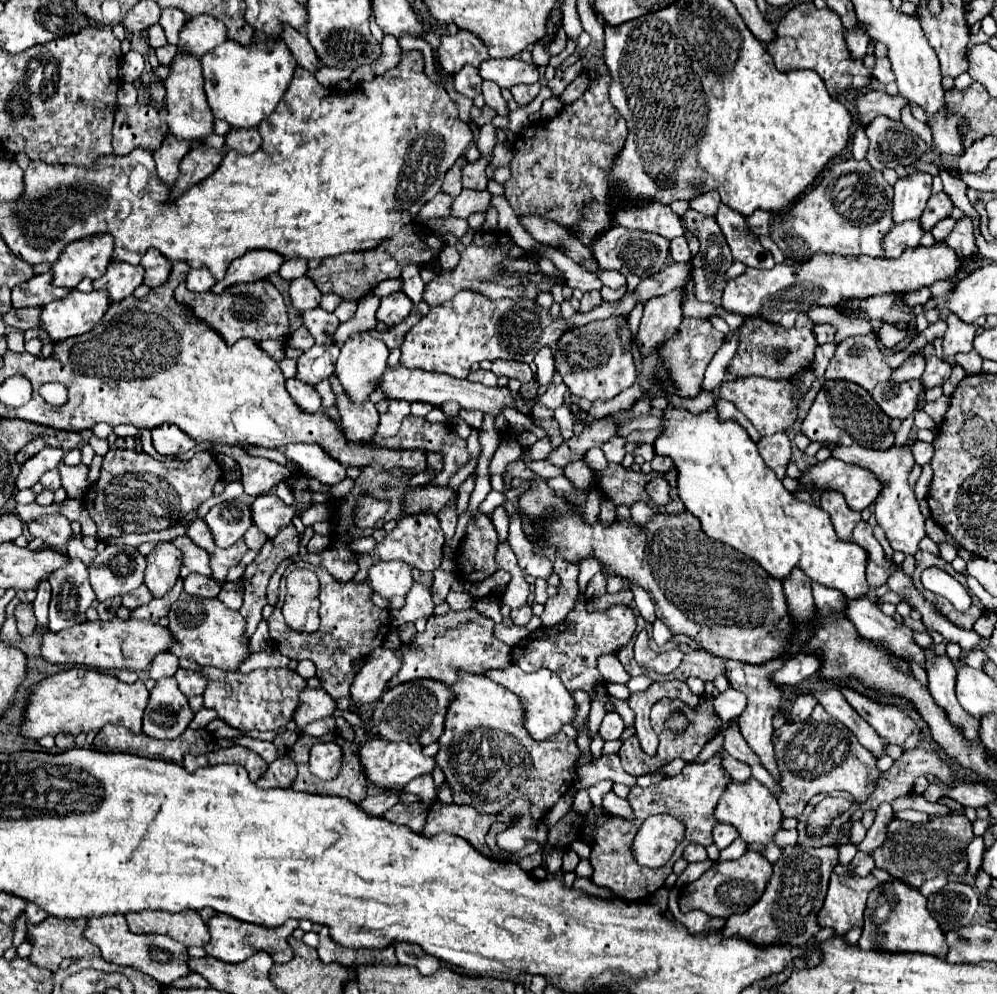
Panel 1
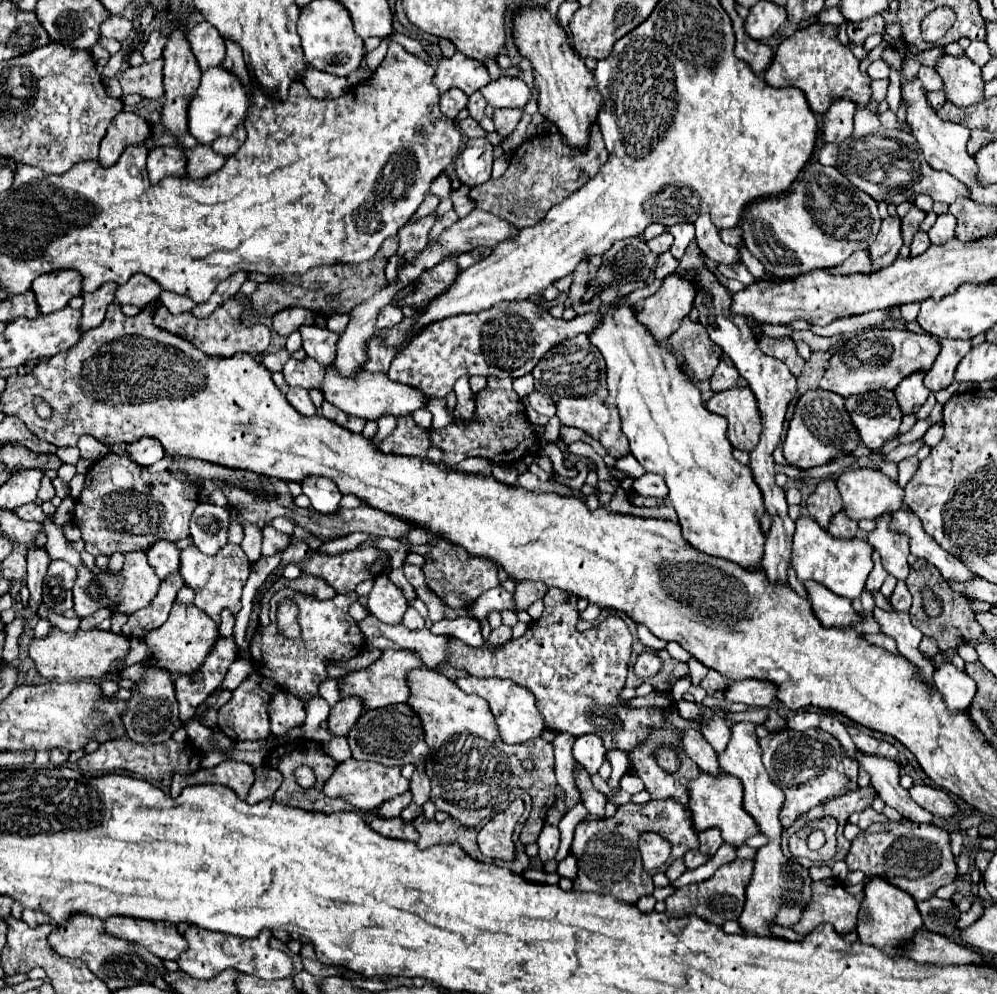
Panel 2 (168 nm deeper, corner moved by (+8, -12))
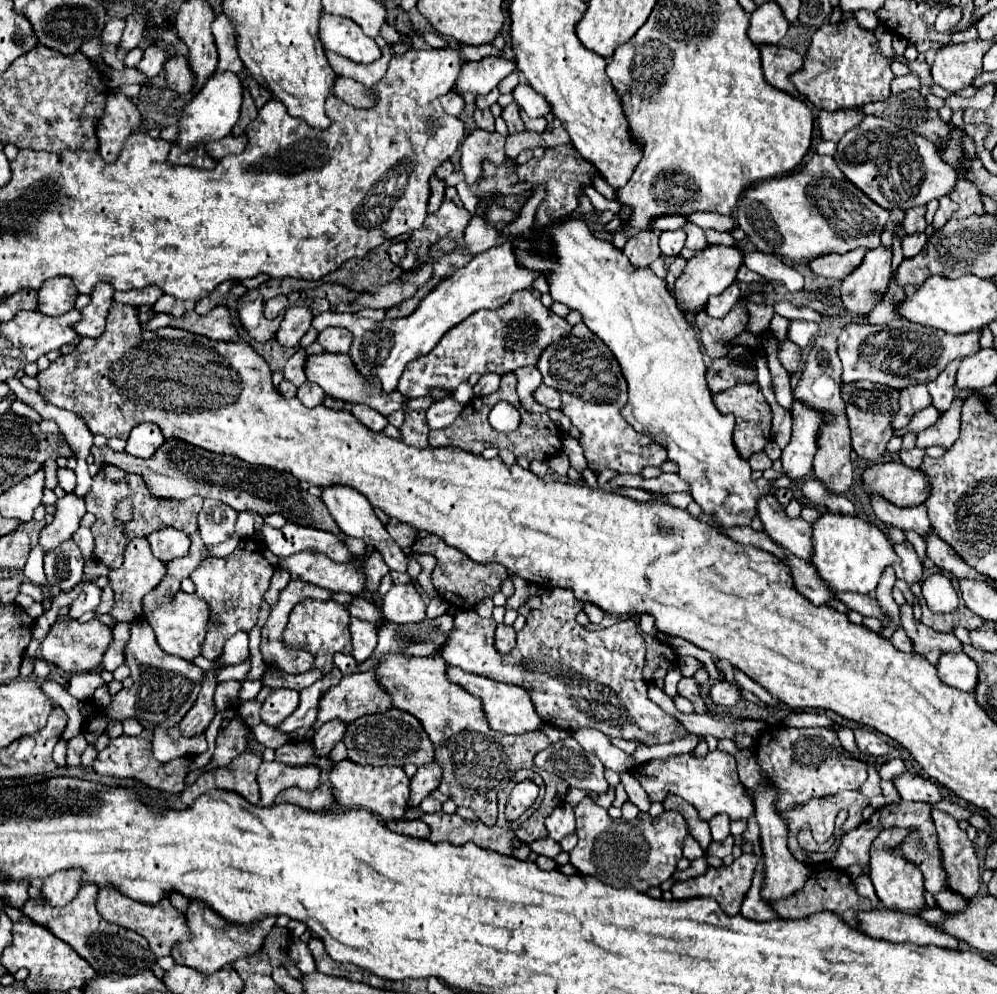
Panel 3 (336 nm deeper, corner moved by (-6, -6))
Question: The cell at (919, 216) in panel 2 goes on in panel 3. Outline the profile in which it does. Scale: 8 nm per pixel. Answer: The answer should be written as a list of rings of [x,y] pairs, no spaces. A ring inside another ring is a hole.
[[[919,205],[919,207],[913,207],[913,209],[907,209],[905,211],[905,219],[901,221],[905,233],[921,233],[925,231],[925,207]]]

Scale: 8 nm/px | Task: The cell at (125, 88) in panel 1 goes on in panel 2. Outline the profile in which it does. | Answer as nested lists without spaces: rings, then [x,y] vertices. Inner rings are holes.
[[[163,59],[129,67],[121,73],[123,96],[139,93],[147,99],[163,97]]]

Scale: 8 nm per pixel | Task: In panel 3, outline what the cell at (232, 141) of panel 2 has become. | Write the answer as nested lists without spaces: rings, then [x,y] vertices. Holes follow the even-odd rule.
[[[245,89],[245,93],[243,93],[243,105],[241,105],[241,117],[239,117],[239,121],[235,123],[235,127],[233,127],[233,135],[239,135],[239,133],[243,133],[245,131],[245,127],[247,127],[247,123],[253,119],[257,115],[257,109],[255,109],[255,105],[253,105],[253,97],[251,97],[251,93]]]

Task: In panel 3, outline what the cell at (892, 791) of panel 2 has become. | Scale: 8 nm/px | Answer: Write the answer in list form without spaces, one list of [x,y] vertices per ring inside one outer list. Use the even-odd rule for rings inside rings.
[[[933,809],[931,815],[937,827],[939,849],[943,853],[941,865],[947,873],[947,887],[965,899],[975,897],[981,879],[975,843],[967,839],[967,833],[957,827],[957,821],[951,815],[937,809]]]

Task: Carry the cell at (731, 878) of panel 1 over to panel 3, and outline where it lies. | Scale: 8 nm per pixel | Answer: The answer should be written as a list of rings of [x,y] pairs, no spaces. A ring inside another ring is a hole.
[[[743,853],[741,857],[737,857],[731,865],[723,865],[719,869],[715,867],[709,867],[703,875],[699,877],[693,877],[693,879],[687,879],[687,881],[679,881],[671,887],[671,893],[675,899],[691,899],[691,897],[713,897],[721,909],[727,913],[727,915],[737,915],[739,909],[741,909],[741,903],[745,899],[745,893],[749,891],[751,887],[751,879],[753,879],[753,871],[757,867],[757,861],[759,857],[755,857],[753,853]]]

